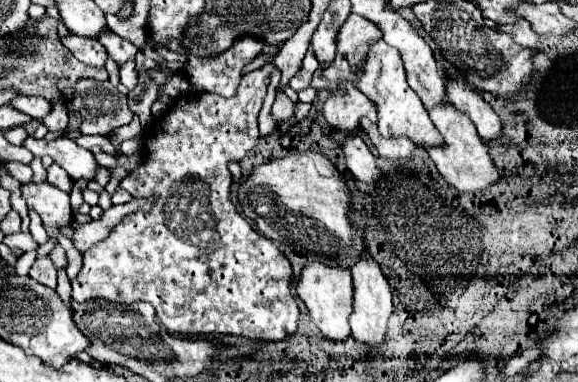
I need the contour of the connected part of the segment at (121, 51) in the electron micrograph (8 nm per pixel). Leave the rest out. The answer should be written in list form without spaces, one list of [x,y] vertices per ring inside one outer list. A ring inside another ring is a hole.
[[[110,34],[110,36],[102,36],[102,46],[108,50],[108,56],[116,62],[116,64],[126,64],[128,60],[132,60],[136,56],[136,46],[130,44],[128,40],[120,38],[118,34]]]

